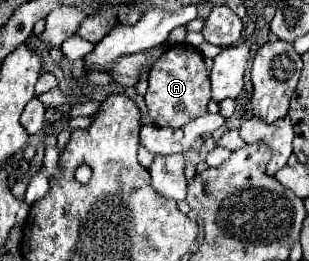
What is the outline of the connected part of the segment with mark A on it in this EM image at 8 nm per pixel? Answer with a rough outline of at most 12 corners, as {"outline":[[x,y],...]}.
{"outline":[[187,42],[149,72],[153,124],[181,128],[207,114],[209,70]]}

